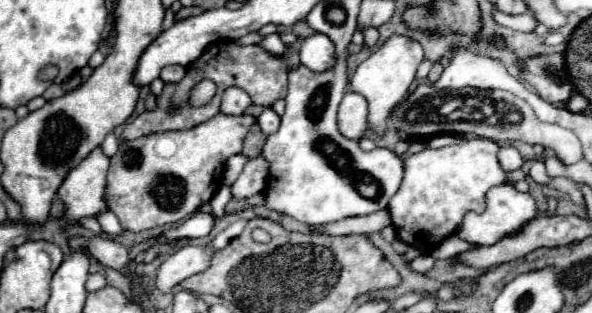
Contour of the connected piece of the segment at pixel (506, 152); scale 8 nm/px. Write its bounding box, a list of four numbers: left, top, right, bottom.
[499,147,523,171]

